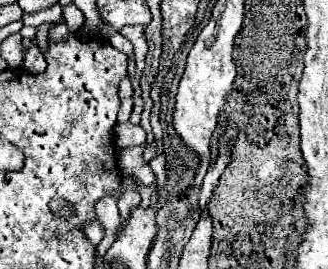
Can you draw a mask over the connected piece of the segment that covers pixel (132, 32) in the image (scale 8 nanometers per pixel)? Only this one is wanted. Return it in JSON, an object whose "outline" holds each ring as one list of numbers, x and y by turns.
{"outline":[[127,25,119,31,126,39,130,39,130,43,134,45,134,53,136,53,136,65,144,65,144,57,148,51,146,45,146,37,144,37,144,27,142,25]]}

